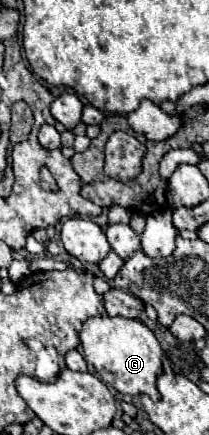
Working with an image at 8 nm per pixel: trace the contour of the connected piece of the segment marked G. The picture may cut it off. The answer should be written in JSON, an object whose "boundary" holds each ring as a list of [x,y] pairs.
{"boundary":[[[111,316],[89,318],[83,324],[79,336],[81,336],[85,360],[93,364],[95,372],[101,376],[103,382],[107,382],[117,392],[127,396],[147,394],[153,402],[161,398],[155,380],[161,374],[163,350],[155,334],[143,322],[129,320],[129,318],[111,318]]]}

